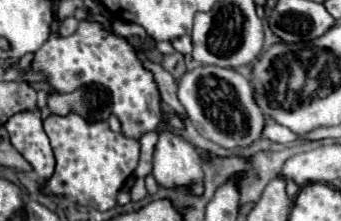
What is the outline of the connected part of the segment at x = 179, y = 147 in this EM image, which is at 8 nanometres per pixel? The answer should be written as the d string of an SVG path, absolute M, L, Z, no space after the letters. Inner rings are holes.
M159 131L153 151L153 177L163 187L189 185L193 193L203 193L203 171L199 151L179 133Z

